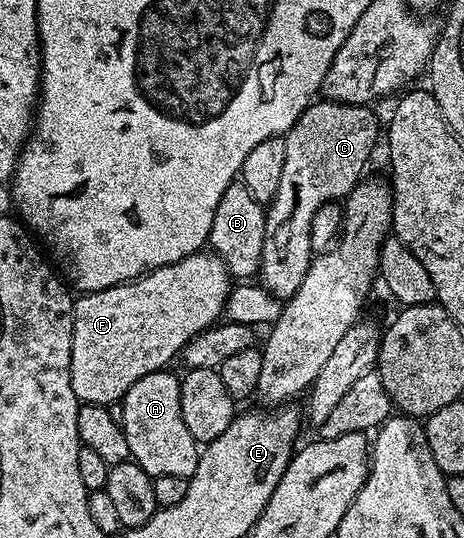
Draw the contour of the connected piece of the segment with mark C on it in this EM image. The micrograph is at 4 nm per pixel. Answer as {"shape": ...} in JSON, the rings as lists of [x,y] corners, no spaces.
{"shape":[[[321,98],[303,110],[293,129],[284,135],[287,155],[283,161],[283,174],[279,178],[279,190],[275,190],[275,198],[265,208],[263,258],[259,273],[261,287],[282,302],[293,296],[295,290],[299,290],[303,278],[307,278],[309,263],[315,255],[311,246],[311,224],[315,212],[329,201],[344,201],[349,191],[362,183],[366,175],[365,167],[377,144],[377,116],[373,110],[363,104],[344,104]]]}

